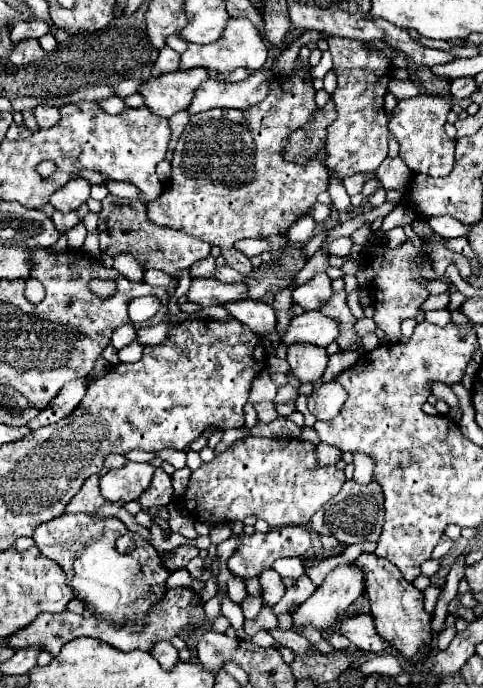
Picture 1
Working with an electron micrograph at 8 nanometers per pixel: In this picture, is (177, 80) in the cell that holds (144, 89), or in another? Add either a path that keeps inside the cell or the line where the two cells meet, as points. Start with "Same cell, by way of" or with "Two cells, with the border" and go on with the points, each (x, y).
Same cell, by way of (160, 88)

